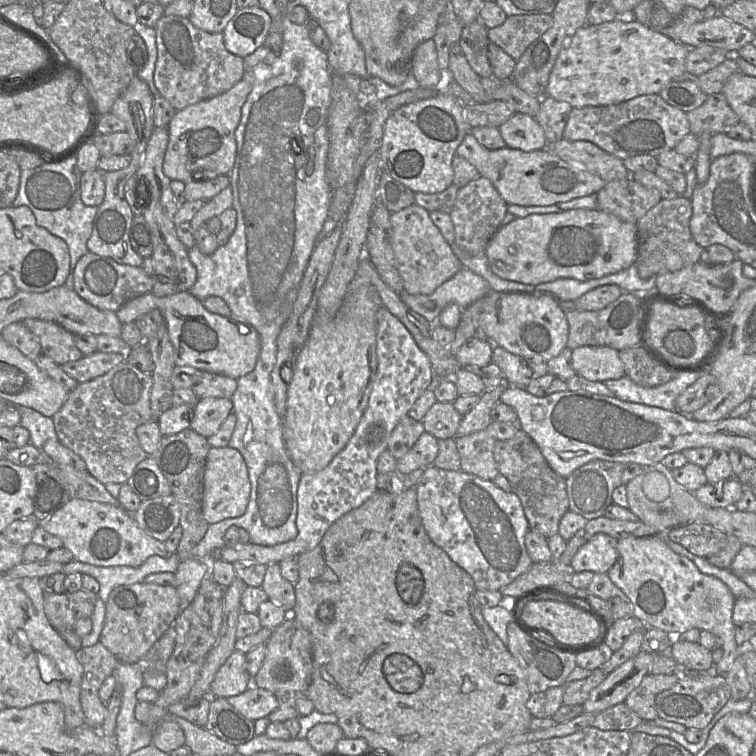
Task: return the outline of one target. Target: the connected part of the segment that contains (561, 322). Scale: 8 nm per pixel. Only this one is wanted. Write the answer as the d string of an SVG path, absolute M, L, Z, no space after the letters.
M534 291L489 292L488 306L479 318L477 336L518 356L547 361L567 347L568 334L565 310L559 301L550 293Z

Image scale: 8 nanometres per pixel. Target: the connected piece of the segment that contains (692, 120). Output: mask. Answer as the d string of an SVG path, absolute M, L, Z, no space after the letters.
M722 92L708 96L700 107L686 115L690 133L696 137L704 133L725 134L730 127L739 122Z

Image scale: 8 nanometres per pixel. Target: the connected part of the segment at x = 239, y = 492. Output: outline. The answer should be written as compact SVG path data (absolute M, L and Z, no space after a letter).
M229 446L211 447L206 458L204 473L204 492L202 513L209 524L220 522L227 518L242 516L247 509L251 493L248 470L241 453Z

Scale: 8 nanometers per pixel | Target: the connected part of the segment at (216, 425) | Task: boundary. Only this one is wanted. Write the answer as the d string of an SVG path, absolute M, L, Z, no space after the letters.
M200 398L194 406L190 428L205 438L216 434L229 414L233 404L228 398Z

